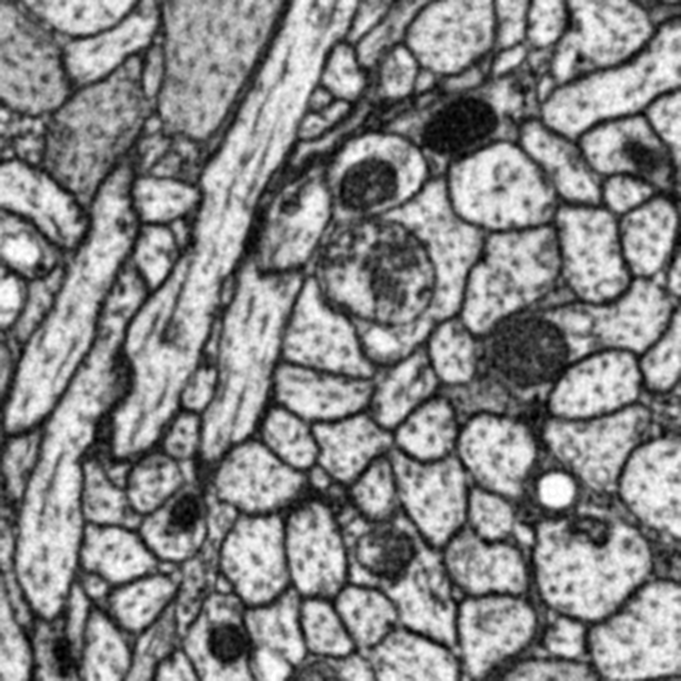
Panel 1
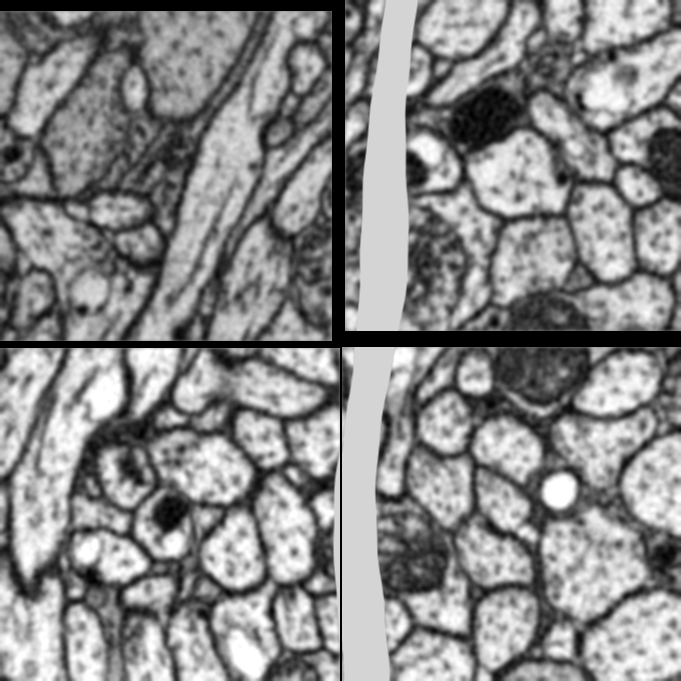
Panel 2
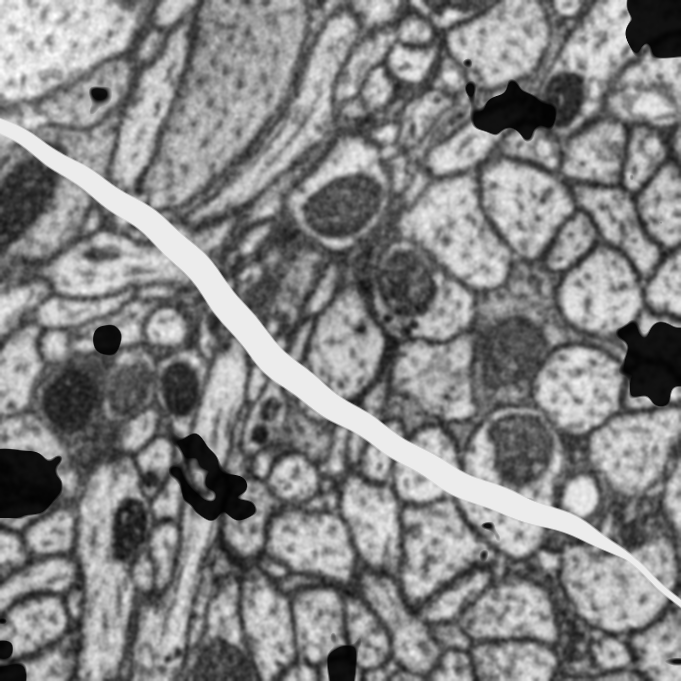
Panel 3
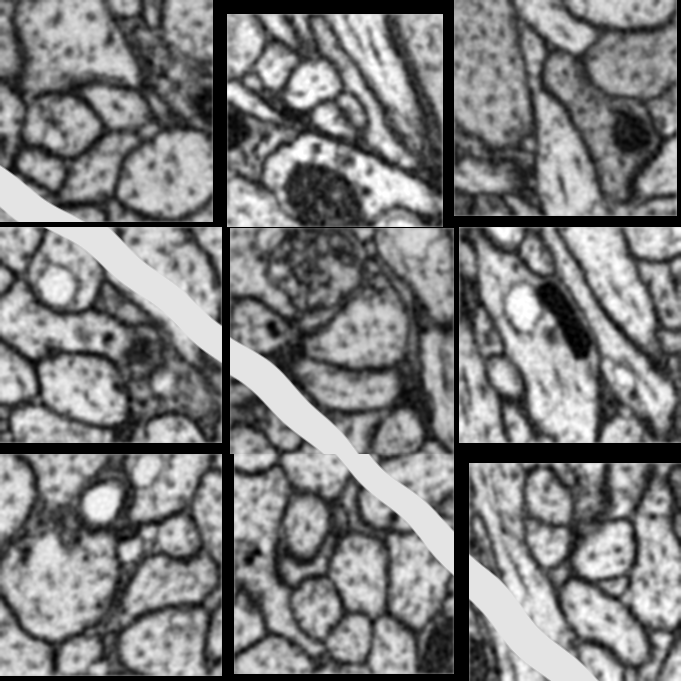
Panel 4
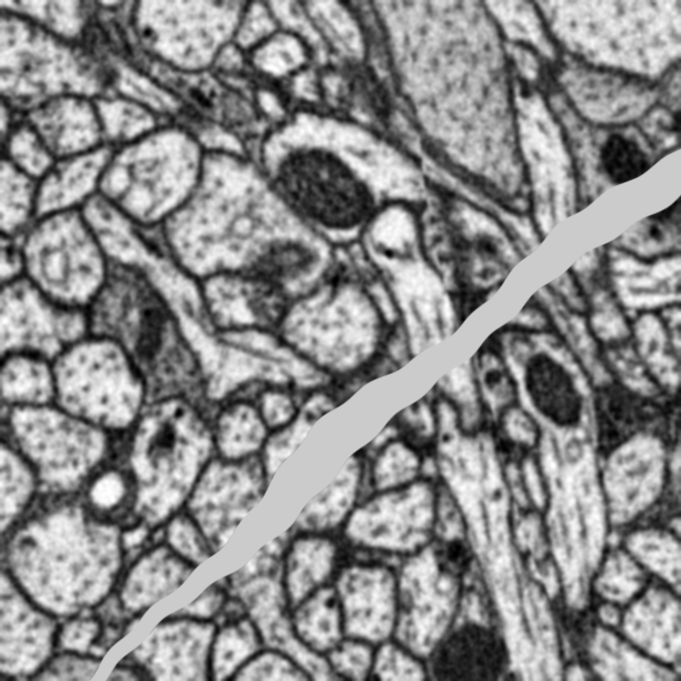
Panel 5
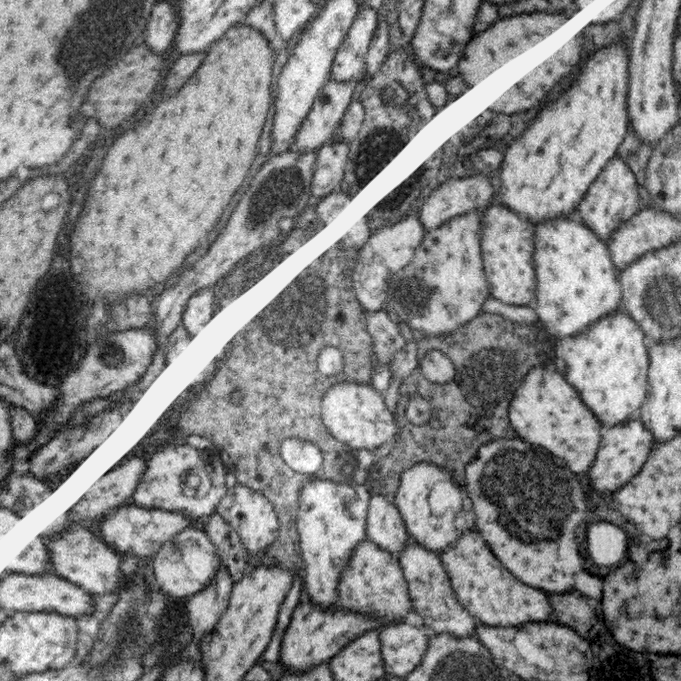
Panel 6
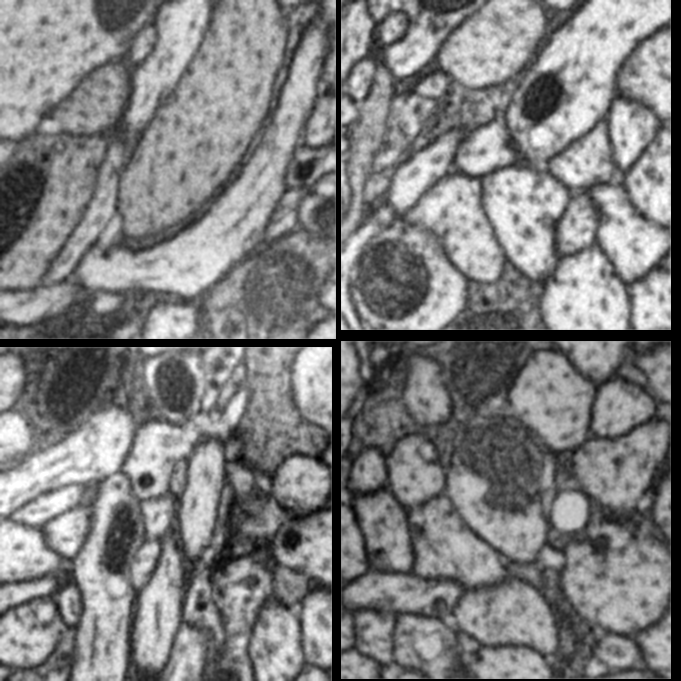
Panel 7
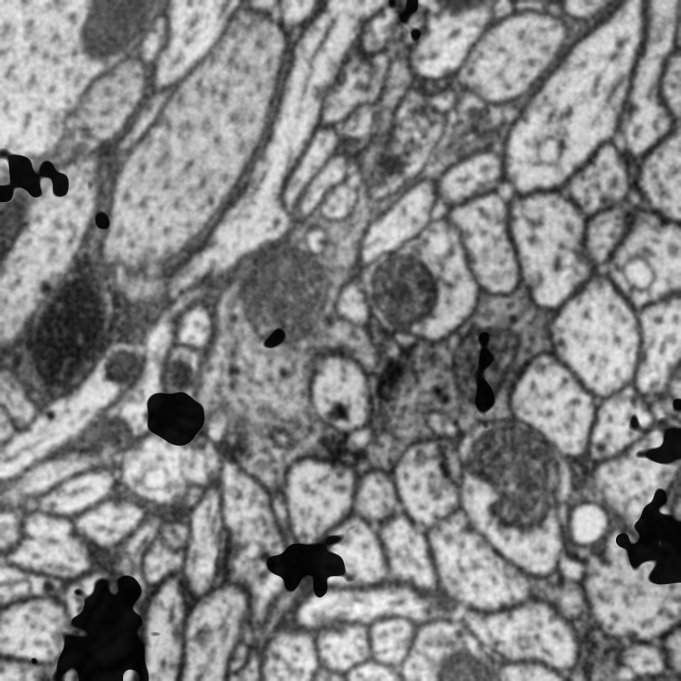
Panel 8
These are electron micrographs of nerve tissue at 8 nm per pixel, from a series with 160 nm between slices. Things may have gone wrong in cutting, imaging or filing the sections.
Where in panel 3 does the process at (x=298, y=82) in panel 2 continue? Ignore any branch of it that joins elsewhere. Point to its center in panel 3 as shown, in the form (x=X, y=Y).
(x=408, y=64)

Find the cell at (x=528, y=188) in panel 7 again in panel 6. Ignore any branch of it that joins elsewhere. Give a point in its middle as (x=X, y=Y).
(x=577, y=283)

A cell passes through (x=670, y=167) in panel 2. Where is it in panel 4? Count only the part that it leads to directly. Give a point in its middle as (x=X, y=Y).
(x=62, y=125)

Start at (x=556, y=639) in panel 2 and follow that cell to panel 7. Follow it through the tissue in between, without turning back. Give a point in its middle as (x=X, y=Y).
(x=613, y=651)

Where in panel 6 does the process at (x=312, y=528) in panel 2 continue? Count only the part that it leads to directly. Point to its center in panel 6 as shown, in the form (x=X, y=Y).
(x=360, y=665)

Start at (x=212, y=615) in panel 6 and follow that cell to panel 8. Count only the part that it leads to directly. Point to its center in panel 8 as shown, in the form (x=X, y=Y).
(x=202, y=562)

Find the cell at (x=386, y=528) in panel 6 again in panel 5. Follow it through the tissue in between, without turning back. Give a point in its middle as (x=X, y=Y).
(x=275, y=406)

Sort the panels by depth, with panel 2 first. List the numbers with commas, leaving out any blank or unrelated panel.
2, 1, 4, 5, 3, 7, 8, 6

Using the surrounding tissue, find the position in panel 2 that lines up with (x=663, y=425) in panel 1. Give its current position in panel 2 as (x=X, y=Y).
(x=676, y=432)

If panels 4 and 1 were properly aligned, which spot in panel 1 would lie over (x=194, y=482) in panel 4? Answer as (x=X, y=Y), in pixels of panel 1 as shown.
(x=473, y=479)

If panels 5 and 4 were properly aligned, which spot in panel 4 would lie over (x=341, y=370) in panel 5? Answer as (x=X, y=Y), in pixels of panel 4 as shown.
(x=367, y=383)

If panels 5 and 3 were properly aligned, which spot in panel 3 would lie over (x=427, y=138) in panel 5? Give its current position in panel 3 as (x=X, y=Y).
(x=254, y=129)

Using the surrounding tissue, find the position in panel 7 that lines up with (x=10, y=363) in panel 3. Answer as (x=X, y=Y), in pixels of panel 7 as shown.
(x=6, y=361)

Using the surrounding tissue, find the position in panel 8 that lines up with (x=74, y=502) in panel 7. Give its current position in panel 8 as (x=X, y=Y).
(x=83, y=496)

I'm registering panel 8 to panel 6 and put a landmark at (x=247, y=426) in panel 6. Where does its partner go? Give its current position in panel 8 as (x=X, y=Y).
(x=238, y=416)

